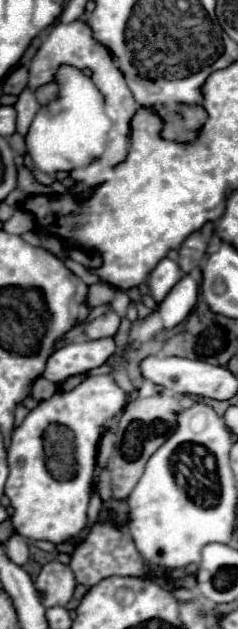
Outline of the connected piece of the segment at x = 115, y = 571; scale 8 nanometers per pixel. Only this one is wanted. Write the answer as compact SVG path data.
M97 523L89 529L87 537L81 541L81 545L73 551L71 555L71 565L69 565L77 577L79 583L83 585L97 585L101 579L107 579L111 575L133 575L141 577L143 573L149 573L147 565L143 563L143 557L133 545L133 539L127 531L127 527L119 529L115 525L107 523Z

